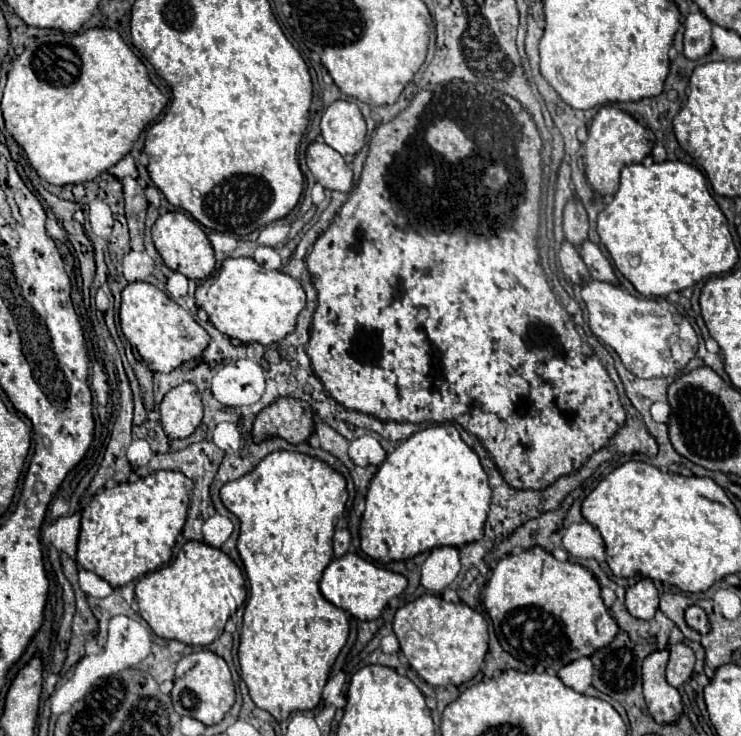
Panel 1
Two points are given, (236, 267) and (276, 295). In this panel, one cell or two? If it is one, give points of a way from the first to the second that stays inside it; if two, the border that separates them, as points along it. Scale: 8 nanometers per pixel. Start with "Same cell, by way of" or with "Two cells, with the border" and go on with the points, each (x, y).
Same cell, by way of (236, 275), (260, 280)

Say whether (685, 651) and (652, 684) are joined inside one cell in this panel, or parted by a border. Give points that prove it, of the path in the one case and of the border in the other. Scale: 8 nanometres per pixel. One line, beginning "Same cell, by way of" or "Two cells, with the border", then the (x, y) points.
Two cells, with the border (668, 649), (670, 656), (666, 667), (666, 679), (671, 686), (674, 686), (677, 689)

